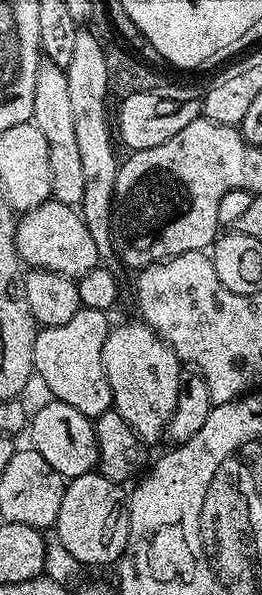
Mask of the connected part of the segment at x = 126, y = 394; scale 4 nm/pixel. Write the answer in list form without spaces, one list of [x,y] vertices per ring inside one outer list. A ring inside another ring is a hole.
[[[142,321],[112,326],[105,337],[103,364],[109,377],[113,410],[129,421],[144,444],[162,440],[177,405],[181,378],[181,364],[170,345]]]

